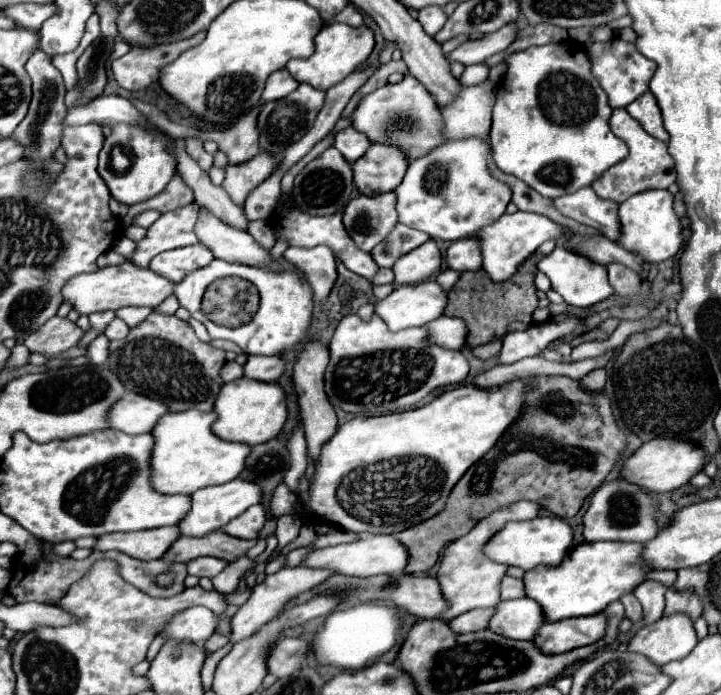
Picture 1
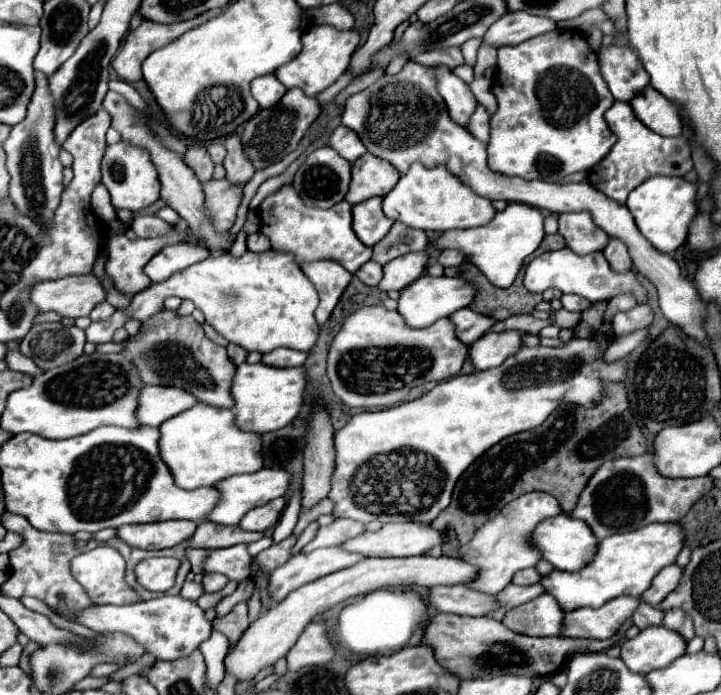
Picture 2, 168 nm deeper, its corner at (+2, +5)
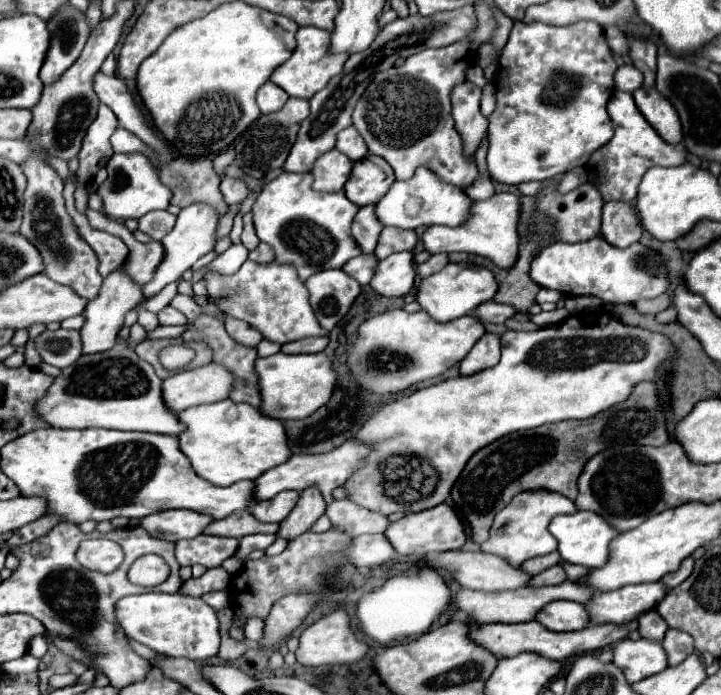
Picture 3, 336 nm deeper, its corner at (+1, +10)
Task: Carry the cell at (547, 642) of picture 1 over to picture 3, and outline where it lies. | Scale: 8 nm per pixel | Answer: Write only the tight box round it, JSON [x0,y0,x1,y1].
[584,582,664,624]

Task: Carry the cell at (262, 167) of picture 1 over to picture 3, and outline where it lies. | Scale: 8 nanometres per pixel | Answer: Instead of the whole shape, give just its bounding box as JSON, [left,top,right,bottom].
[142,202,220,298]

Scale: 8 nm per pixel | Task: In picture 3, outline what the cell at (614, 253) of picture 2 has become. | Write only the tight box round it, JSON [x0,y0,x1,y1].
[602,202,642,248]

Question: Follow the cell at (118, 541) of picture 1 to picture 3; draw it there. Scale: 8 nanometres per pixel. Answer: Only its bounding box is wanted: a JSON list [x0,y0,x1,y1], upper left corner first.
[138,510,212,542]

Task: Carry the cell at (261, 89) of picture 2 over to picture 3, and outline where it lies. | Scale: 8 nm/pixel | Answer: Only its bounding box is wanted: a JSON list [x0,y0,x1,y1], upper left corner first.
[258,82,288,114]

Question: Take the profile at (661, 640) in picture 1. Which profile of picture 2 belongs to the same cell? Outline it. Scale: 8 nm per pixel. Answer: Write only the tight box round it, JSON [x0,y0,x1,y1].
[621,627,685,675]

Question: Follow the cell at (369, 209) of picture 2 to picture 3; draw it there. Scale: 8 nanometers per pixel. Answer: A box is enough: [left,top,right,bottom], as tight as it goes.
[352,204,384,254]

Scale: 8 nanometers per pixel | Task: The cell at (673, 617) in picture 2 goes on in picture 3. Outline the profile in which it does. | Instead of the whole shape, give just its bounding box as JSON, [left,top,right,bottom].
[662,628,694,666]

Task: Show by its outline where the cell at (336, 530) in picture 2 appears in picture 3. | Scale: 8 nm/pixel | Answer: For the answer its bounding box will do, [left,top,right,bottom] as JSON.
[326,500,390,538]

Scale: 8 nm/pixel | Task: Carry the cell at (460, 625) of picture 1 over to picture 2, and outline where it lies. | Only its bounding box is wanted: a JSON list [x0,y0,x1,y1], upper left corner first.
[491,583,545,621]

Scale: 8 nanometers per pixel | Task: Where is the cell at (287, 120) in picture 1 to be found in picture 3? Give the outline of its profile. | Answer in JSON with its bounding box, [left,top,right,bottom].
[234,98,310,178]

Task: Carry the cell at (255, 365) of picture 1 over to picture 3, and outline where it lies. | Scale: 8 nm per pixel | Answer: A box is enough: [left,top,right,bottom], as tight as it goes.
[282,338,328,354]

